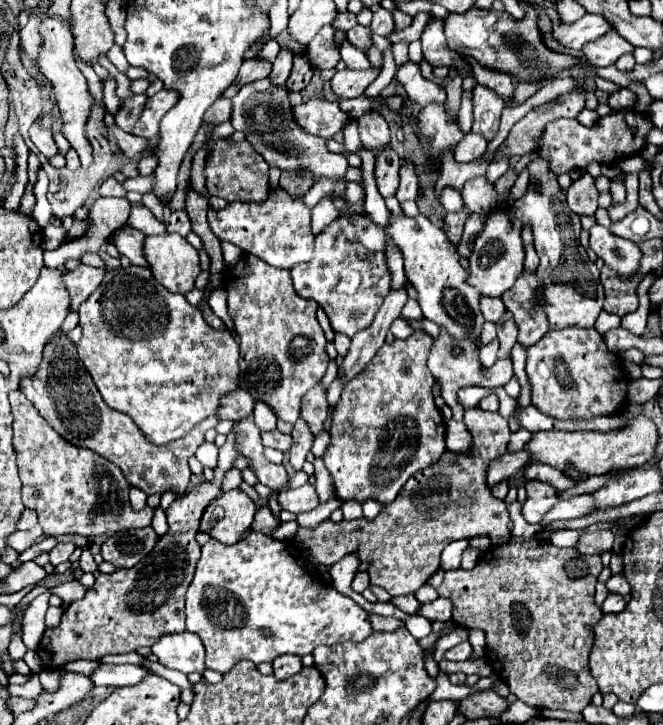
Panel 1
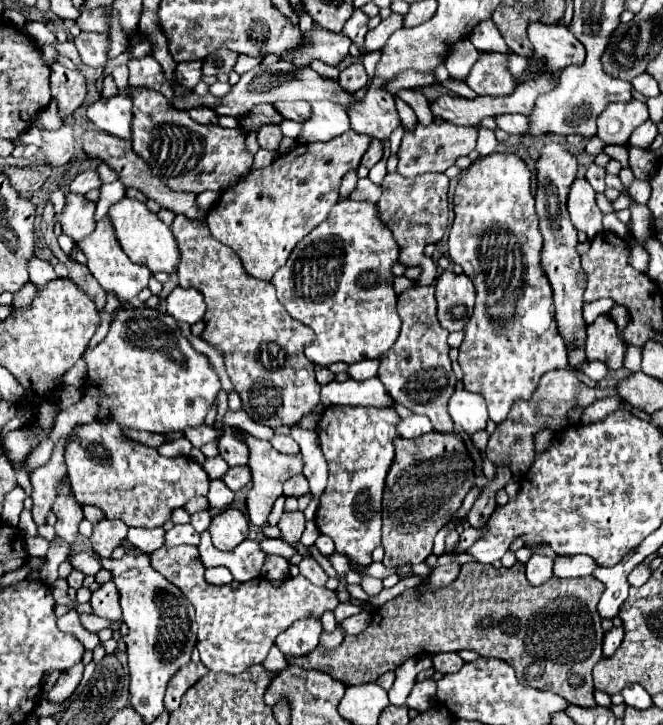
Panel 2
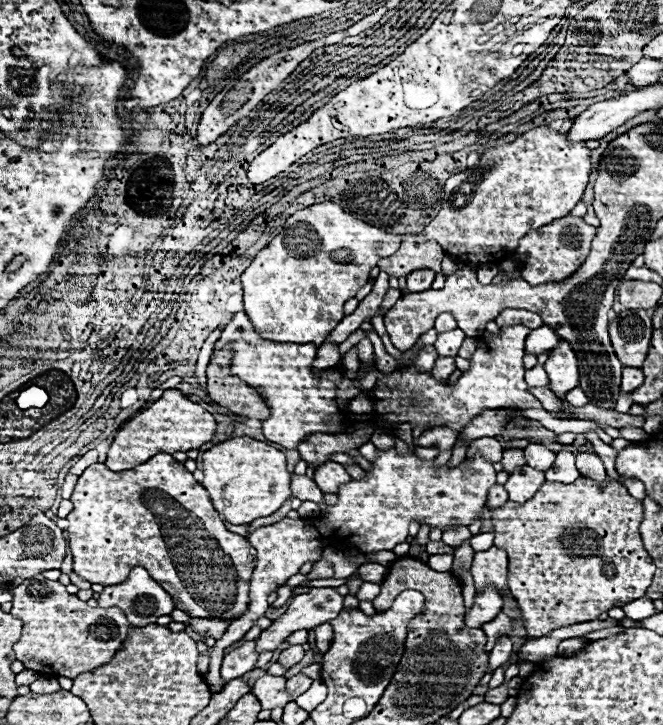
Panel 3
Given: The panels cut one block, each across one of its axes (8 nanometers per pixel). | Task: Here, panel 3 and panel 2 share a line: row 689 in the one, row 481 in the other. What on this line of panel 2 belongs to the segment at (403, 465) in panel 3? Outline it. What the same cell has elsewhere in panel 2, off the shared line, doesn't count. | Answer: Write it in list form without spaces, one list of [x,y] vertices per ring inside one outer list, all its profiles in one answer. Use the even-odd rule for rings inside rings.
[[[212,480],[212,482],[210,482],[208,500],[210,500],[210,506],[212,506],[212,508],[224,510],[224,508],[234,500],[234,492],[228,490],[222,480]]]

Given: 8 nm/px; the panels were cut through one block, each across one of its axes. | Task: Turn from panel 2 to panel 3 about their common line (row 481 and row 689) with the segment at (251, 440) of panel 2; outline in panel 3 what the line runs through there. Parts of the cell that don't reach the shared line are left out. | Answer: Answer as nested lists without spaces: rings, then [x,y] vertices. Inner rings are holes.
[[[266,674],[258,678],[252,686],[252,694],[262,702],[262,708],[284,708],[292,698],[286,692],[286,678]]]

